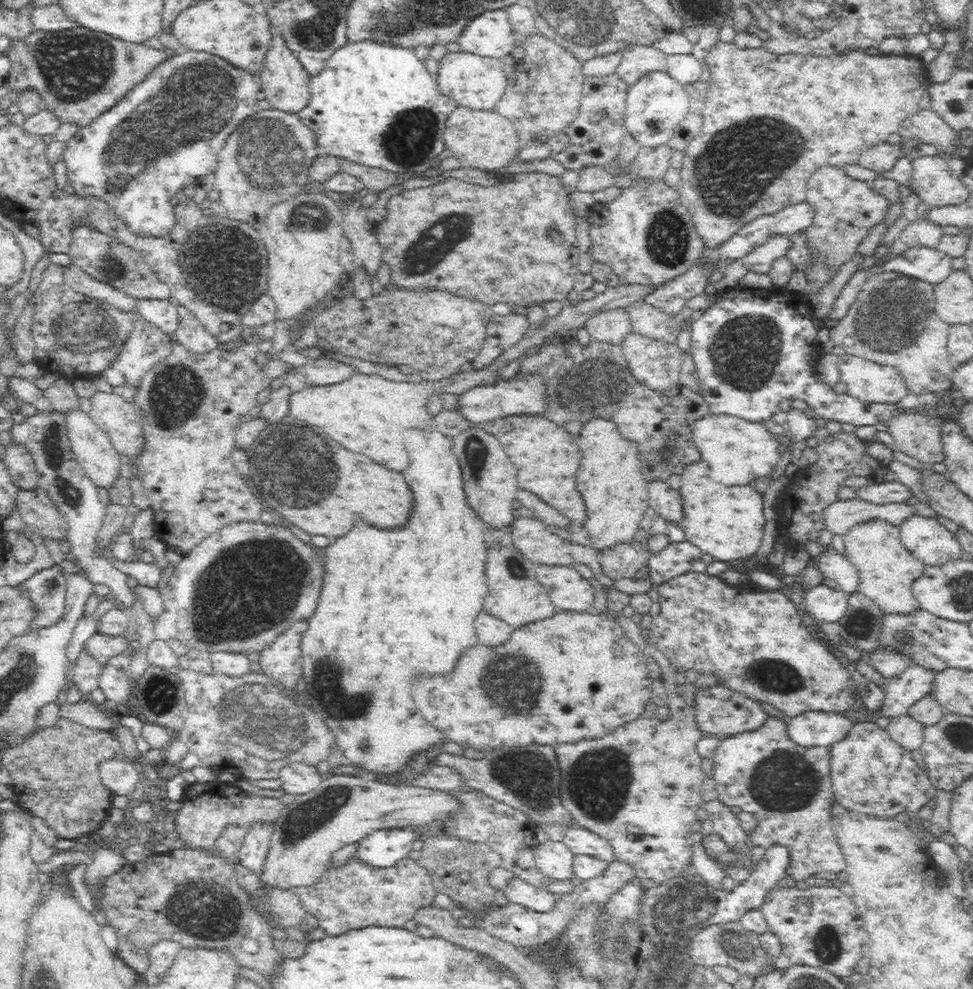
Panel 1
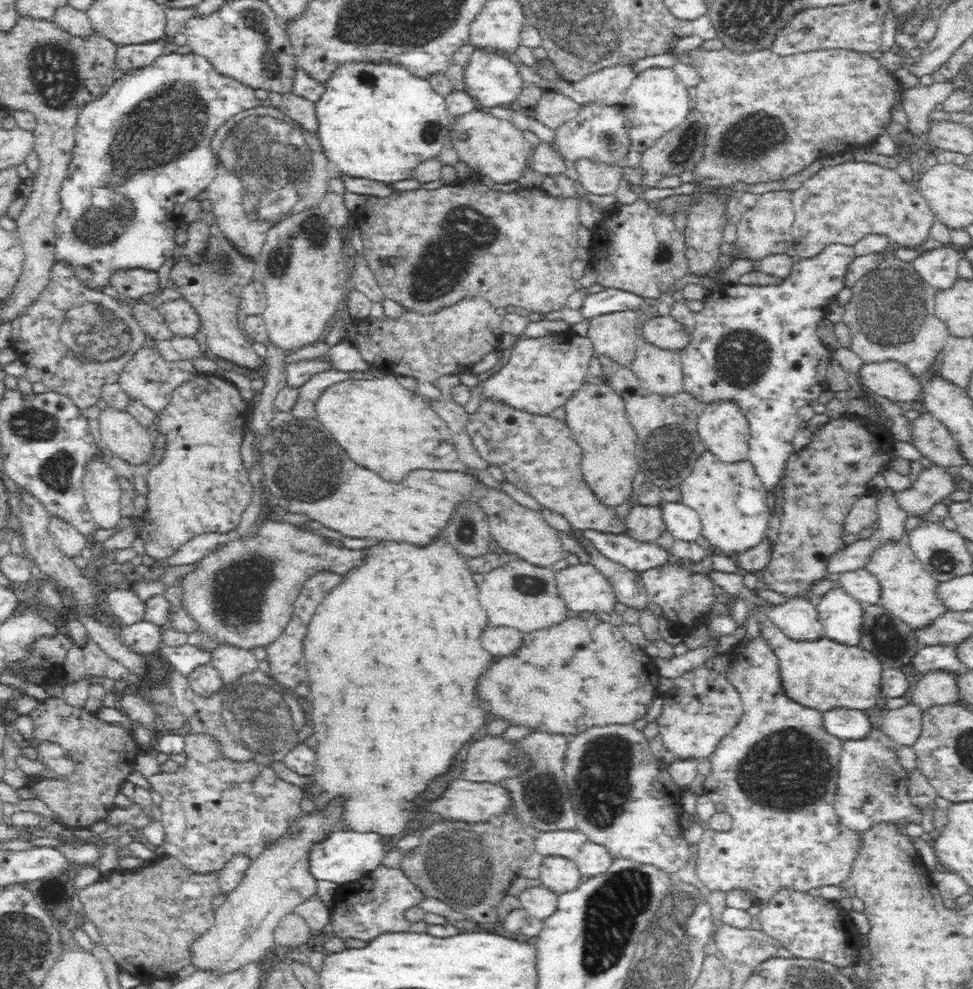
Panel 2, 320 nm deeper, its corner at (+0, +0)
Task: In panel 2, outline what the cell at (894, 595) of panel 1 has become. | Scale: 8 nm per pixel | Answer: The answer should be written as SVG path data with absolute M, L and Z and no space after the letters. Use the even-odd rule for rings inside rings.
M905 538L880 541L865 564L879 583L880 602L894 617L902 620L912 630L932 624L947 608L936 597L937 581L922 567Z

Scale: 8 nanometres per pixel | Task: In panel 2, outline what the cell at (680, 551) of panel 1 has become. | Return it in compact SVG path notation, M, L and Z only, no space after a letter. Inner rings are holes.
M596 530L582 531L610 562L626 566L640 574L668 565L672 554L655 543L638 542L626 534L605 533Z

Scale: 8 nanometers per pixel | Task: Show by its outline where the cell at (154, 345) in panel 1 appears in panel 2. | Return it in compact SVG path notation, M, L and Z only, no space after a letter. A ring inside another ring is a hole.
M145 334L143 345L130 357L119 375L117 383L130 398L142 402L155 413L163 409L171 399L174 388L184 381L190 380L196 374L193 359L171 361L162 355L158 349L159 341Z

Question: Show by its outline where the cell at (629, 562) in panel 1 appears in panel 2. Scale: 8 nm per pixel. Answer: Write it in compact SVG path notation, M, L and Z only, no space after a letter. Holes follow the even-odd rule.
M634 505L623 519L623 524L624 534L638 542L655 543L664 531L659 505Z

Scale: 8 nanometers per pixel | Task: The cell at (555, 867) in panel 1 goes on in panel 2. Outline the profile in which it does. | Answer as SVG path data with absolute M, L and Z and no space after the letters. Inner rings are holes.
M558 855L543 857L540 881L543 886L552 889L557 894L577 887L580 877L581 874L575 861Z

